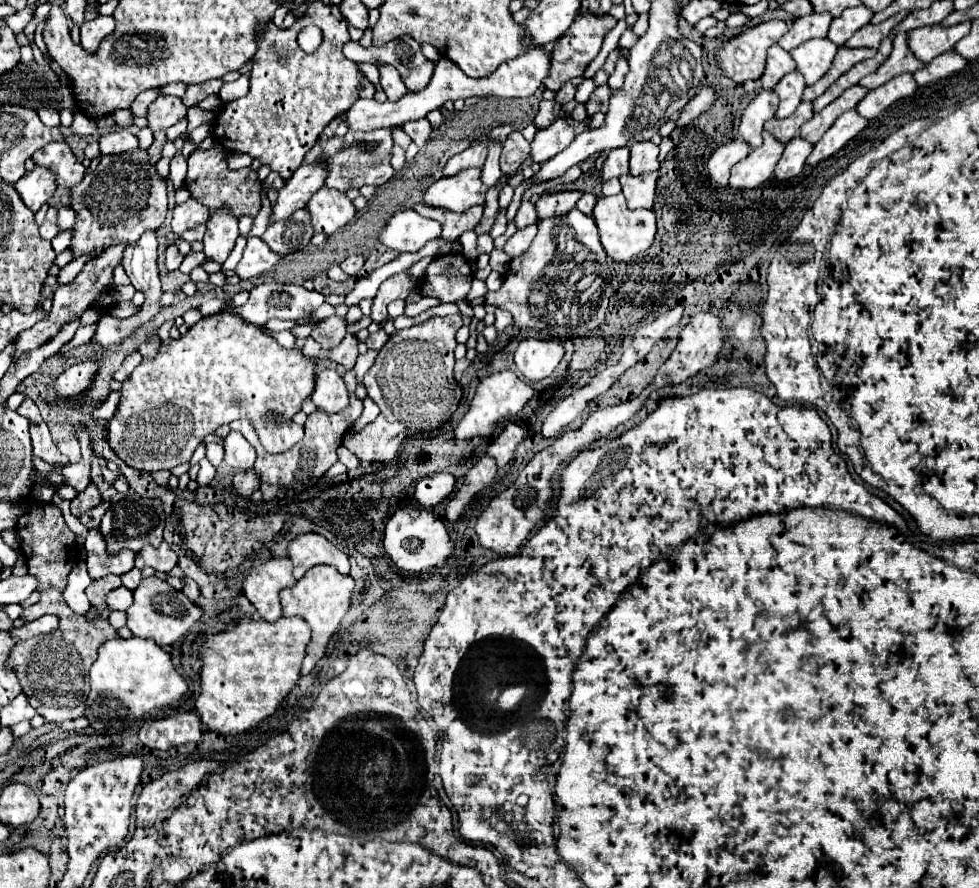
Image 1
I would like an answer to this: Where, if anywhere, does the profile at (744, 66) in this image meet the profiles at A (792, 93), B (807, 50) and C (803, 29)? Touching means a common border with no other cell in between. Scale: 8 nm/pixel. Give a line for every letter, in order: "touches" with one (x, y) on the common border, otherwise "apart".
A: apart
B: apart
C: touches (783, 33)

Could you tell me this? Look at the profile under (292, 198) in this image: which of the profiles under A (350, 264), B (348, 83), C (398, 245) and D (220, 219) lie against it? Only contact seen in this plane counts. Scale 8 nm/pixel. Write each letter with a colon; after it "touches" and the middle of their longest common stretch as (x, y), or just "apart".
A: apart
B: touches (293, 173)
C: apart
D: apart

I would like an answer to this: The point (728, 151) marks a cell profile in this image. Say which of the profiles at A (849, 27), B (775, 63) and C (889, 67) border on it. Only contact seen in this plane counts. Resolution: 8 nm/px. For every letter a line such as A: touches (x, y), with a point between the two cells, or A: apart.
A: apart
B: apart
C: apart

